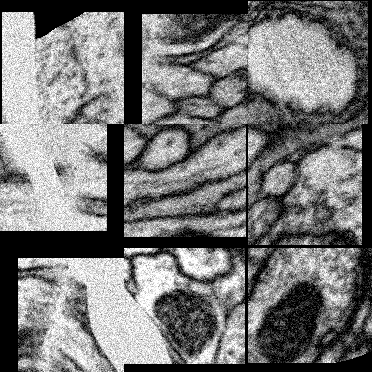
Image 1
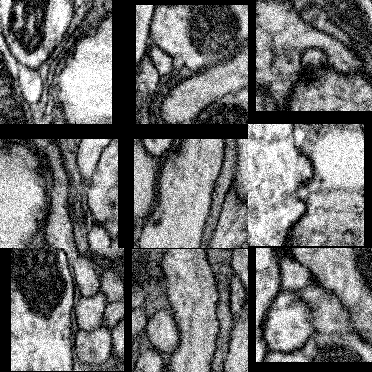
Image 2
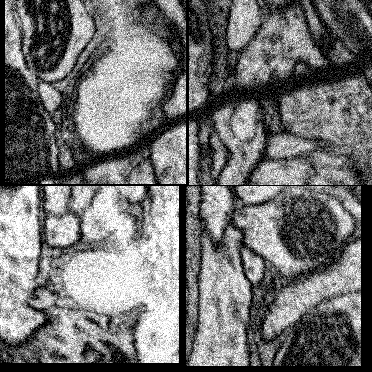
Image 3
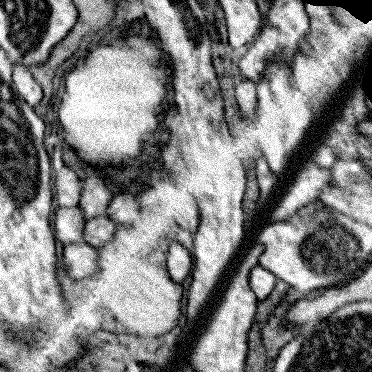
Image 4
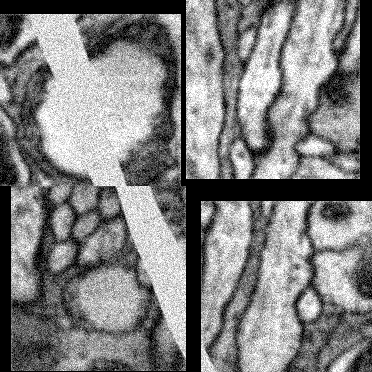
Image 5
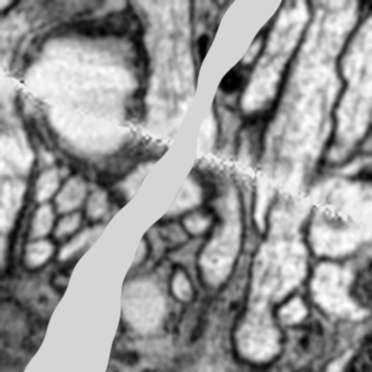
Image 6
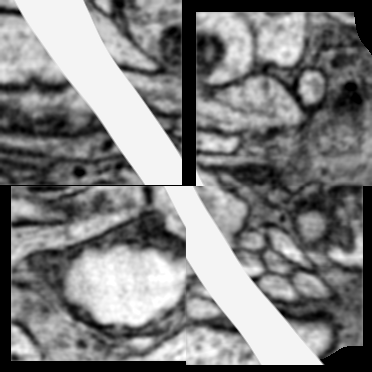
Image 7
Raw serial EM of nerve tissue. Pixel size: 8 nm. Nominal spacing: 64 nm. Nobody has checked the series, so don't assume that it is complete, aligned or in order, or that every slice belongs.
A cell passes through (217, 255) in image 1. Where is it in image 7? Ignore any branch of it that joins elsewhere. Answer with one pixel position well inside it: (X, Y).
(160, 2)

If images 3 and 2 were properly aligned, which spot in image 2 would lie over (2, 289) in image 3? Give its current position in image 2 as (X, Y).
(259, 179)

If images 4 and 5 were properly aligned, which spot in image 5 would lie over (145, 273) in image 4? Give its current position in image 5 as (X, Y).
(115, 274)

